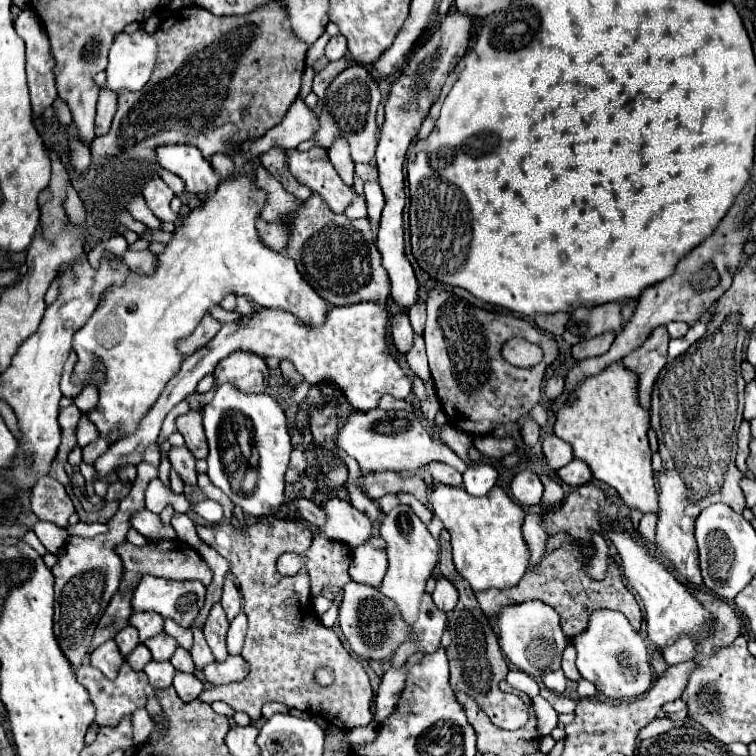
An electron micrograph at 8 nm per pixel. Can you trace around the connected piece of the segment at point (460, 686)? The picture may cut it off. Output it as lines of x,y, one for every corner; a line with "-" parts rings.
442,529
442,533
440,533
438,569
448,581
452,581
452,585
458,589
458,595
460,595
456,609
452,611
452,615
448,615
448,631
452,635
452,643
446,649
446,653
448,653
448,661
450,661
450,685
452,685
452,689
472,695
478,701
478,705
488,713
488,717
492,719
492,723
496,727
510,729
510,731
520,729
528,721
528,709
516,695
506,695
498,689
498,683
508,673
508,663
506,663
506,659
498,647
498,639
496,639
496,633
492,629
492,623
482,613
482,609
474,597
474,591
454,569
452,553
450,553
450,533
446,529

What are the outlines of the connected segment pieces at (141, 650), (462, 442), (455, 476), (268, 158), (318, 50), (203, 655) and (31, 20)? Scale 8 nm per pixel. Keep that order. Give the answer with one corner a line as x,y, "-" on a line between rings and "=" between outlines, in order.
138,645
130,655
128,655
128,663
130,663
130,667
134,669
134,671
142,671
144,669
144,665
150,661
152,657
150,657
150,651
144,647
144,645
=
450,423
439,431
439,434
446,445
448,445
462,460
464,460
468,466
472,466
468,456
469,442
468,434
460,429
456,429
456,426
450,425
=
430,463
428,465
428,473
438,483
452,485
452,487
460,487
462,485
462,475
456,469
452,469
450,465
446,465
446,463
=
272,147
260,159
262,159
262,165
266,169
270,169
272,175
278,177
278,181
284,185
284,189
290,191
292,195
296,195
296,199
304,201
304,199
308,199
312,195
312,191
306,185
300,185
300,181
296,181
296,177
292,177
282,147
=
322,33
322,37
316,39
316,43
308,49
308,55
306,55
306,65
308,65
308,67
312,67
312,63
318,61
318,59
324,55
324,47
326,47
328,39
330,39
330,35
328,35
328,33
=
194,627
192,631
194,631
194,647
190,649
190,655
192,655
192,661
196,665
196,675
200,675
200,671
204,669
204,665
208,665
208,663
214,661
214,655
212,655
212,651
210,651
204,635
202,635
202,629
=
22,9
22,13
14,21
14,29
20,39
26,43
26,77
30,89
30,103
36,117
44,113
46,107
58,97
54,85
54,59
50,55
48,37
38,21
38,17
30,9

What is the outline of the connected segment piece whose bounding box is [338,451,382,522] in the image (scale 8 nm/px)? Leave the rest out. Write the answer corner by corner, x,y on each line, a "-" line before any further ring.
343,451
338,452
338,458
348,467
349,477
346,483
346,489
351,504
359,511
366,513
373,522
380,520
382,517
382,511
375,501
369,499
362,491
360,486
361,471
356,460
352,459
352,457

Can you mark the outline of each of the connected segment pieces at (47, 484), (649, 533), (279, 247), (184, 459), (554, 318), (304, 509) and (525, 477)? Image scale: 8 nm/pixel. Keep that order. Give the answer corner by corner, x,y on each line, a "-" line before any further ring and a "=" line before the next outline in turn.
46,475
32,489
32,511
40,521
50,521
66,529
68,517
74,513
74,505
64,487
=
648,513
648,515
642,517
640,527
638,527
638,535
640,535
640,539
646,541
646,545
648,545
650,549
654,549
654,529
656,529
656,519
658,519
656,515
=
258,219
256,229
258,229
262,241
268,247
284,253
284,247
286,247
286,241
288,241
288,225
284,225
284,223
266,223
266,221
=
186,445
170,447
168,459
170,459
172,467
178,471
178,475
182,477
184,483
188,483
188,485
196,485
196,467
194,467
196,459
192,457
192,453
188,451
=
554,313
554,315
536,315
536,325
542,331
552,333
554,337
560,337
564,333
564,325
568,321
568,313
=
296,499
294,505
302,513
302,517
304,517
306,523
310,523
314,527
322,527
324,525
324,507
316,505
310,499
=
530,469
520,471
510,483
510,495
522,507
538,505
542,499
542,493
544,493
544,485
540,483
538,475

